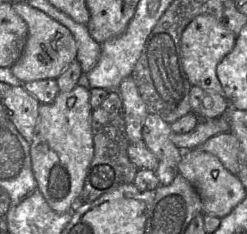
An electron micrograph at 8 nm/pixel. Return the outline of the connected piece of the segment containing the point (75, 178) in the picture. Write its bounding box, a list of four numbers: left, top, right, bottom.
[30,84,94,213]

